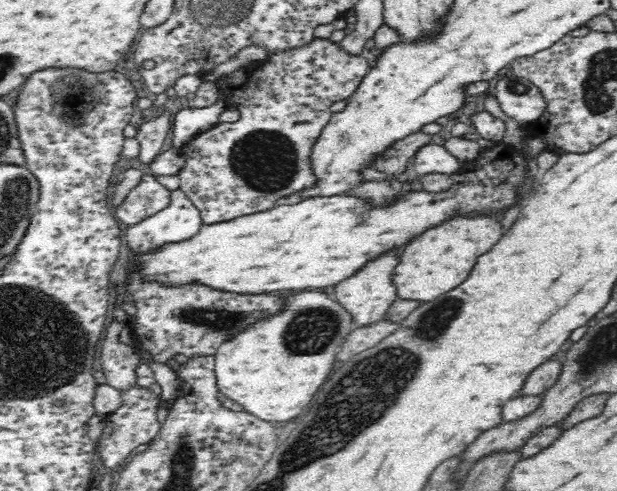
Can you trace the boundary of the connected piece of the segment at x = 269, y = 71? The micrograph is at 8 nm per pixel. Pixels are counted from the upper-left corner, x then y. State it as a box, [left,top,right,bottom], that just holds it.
[178,38,369,224]

